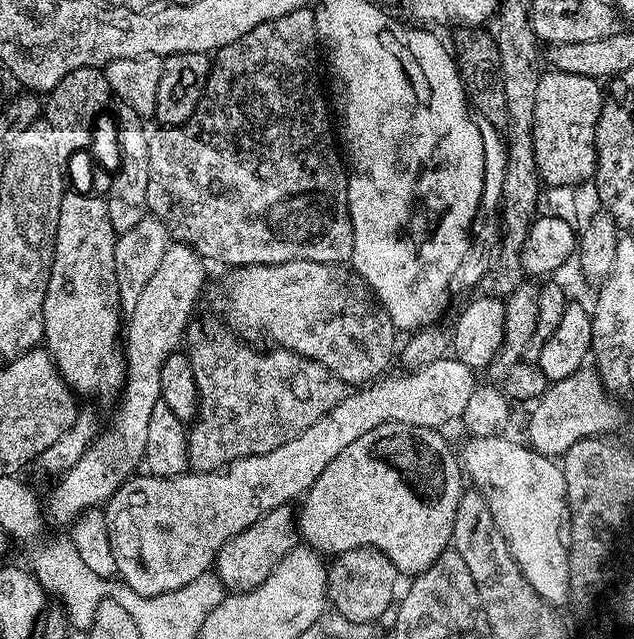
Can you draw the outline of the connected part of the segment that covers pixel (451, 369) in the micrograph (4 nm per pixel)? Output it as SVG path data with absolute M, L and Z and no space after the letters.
M444 357L432 364L425 365L423 368L415 370L404 370L401 375L384 374L382 377L360 386L352 393L344 394L343 400L337 405L333 405L333 409L329 409L329 413L325 413L325 417L321 417L317 421L313 421L313 425L309 425L309 429L305 429L295 439L285 441L285 445L277 445L277 449L269 449L269 453L261 453L260 455L250 455L244 459L234 459L226 467L218 471L205 471L202 473L184 473L174 475L173 477L157 477L146 473L136 474L127 482L120 485L117 493L113 493L113 497L107 500L105 504L105 514L107 517L107 532L109 533L109 545L113 549L113 561L115 562L115 570L118 578L123 578L128 583L130 590L141 595L157 595L165 594L170 591L181 589L185 585L189 585L191 581L201 577L202 574L212 570L215 554L221 549L221 545L225 545L225 541L229 541L229 537L233 537L237 533L241 533L245 529L249 529L249 525L253 525L253 521L257 521L265 513L269 513L269 509L277 509L286 506L292 501L298 500L310 487L313 481L317 481L317 477L321 477L321 473L325 469L325 465L329 465L329 461L333 461L333 457L337 457L337 453L341 453L341 449L349 449L349 445L353 445L353 441L357 441L357 437L361 437L369 429L377 429L377 425L382 423L409 423L411 425L421 425L422 427L432 426L431 419L455 419L458 420L463 414L466 402L469 401L469 393L473 393L473 389L477 386L476 372L469 365L465 365L454 357Z

